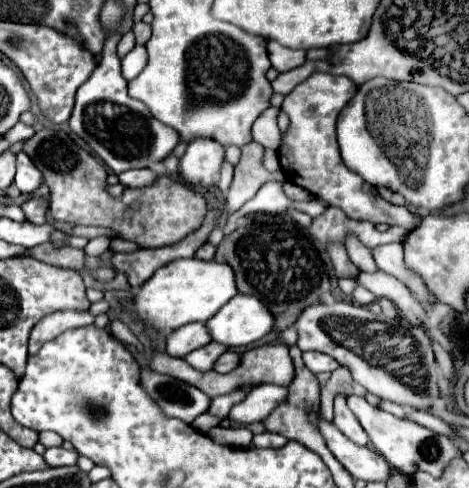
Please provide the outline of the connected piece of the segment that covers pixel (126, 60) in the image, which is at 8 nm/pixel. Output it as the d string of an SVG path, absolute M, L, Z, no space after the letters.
M134 46L132 52L128 52L122 58L122 78L124 80L132 80L140 74L140 70L144 70L144 62L146 62L148 54L144 50L144 46Z

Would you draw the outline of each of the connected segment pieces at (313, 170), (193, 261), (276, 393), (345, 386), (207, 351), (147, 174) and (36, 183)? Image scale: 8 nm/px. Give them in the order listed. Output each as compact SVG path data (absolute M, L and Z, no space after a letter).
M312 74L306 82L294 88L284 102L282 110L290 118L290 128L282 136L280 146L280 166L286 174L286 180L308 190L316 198L322 198L330 206L340 208L352 220L368 220L372 224L386 222L388 226L404 226L414 230L420 226L420 220L406 208L382 202L374 186L368 186L356 172L348 170L340 158L336 142L336 118L340 110L354 98L358 86L346 76L332 74Z
M206 242L196 252L198 258L178 258L156 270L156 274L138 290L134 298L140 320L154 330L166 332L172 332L190 322L210 320L232 296L238 294L232 268L228 264L214 262L214 254L216 246Z
M260 384L244 398L244 402L236 404L230 410L228 418L234 422L242 422L242 424L264 420L272 410L276 410L280 404L286 402L286 396L288 396L286 386Z
M344 366L336 368L336 370L332 372L330 380L326 382L326 386L322 388L322 394L320 394L322 410L332 408L332 402L334 402L336 396L352 396L352 394L364 396L366 390L352 380L352 374L350 374L348 368L344 368Z
M210 342L208 346L202 346L190 354L184 356L186 364L190 364L194 370L198 372L208 372L214 368L214 362L228 350L228 346L218 344L218 342Z
M144 168L144 170L126 170L118 176L120 184L126 188L138 188L138 186L148 186L154 182L154 178L158 178L156 172Z
M18 152L18 160L16 160L16 186L22 194L32 194L40 188L40 184L44 182L44 176L42 172L32 164L32 160L24 154L24 152Z

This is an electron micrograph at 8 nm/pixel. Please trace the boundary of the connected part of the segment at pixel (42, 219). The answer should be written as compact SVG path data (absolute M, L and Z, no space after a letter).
M34 196L22 204L22 212L24 212L26 220L32 224L45 224L47 222L46 210L48 210L48 202L38 196Z

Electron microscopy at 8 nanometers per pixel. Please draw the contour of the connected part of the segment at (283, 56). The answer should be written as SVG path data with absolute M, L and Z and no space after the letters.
M276 40L268 42L268 56L270 56L272 68L276 68L278 72L288 72L288 70L298 68L306 62L306 52L304 50L286 48L286 46L278 44Z

